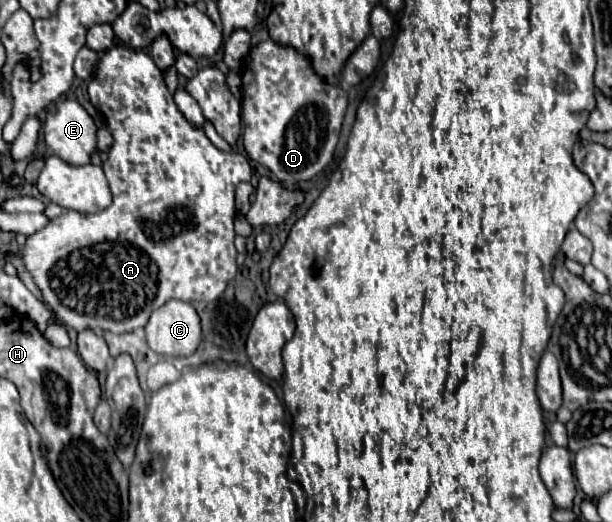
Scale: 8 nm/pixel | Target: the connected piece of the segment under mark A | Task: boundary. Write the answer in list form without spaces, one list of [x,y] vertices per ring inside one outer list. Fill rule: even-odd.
[[[116,45],[112,49],[108,49],[100,61],[98,61],[98,69],[96,75],[92,77],[90,85],[88,85],[88,95],[92,105],[102,111],[105,121],[108,121],[108,129],[114,137],[114,145],[110,149],[110,157],[108,161],[102,165],[106,179],[110,183],[114,201],[108,209],[88,215],[88,213],[78,213],[78,211],[66,211],[64,215],[56,217],[54,221],[50,221],[42,231],[34,233],[32,237],[28,237],[24,249],[20,251],[20,257],[28,269],[28,273],[34,277],[34,283],[38,285],[38,289],[44,295],[44,301],[56,311],[56,315],[66,323],[66,327],[72,327],[76,331],[84,331],[84,329],[102,329],[102,331],[110,331],[116,335],[122,333],[130,333],[138,327],[144,327],[148,323],[150,311],[162,307],[162,303],[170,301],[170,299],[182,299],[182,301],[214,301],[218,299],[228,281],[237,273],[237,250],[234,247],[234,191],[236,185],[240,181],[250,181],[250,165],[248,159],[242,159],[238,153],[224,153],[220,149],[216,149],[210,139],[204,135],[202,129],[194,129],[184,115],[178,111],[166,83],[164,83],[164,75],[160,73],[160,69],[154,65],[154,61],[142,53],[142,51],[134,51],[126,45]]]

